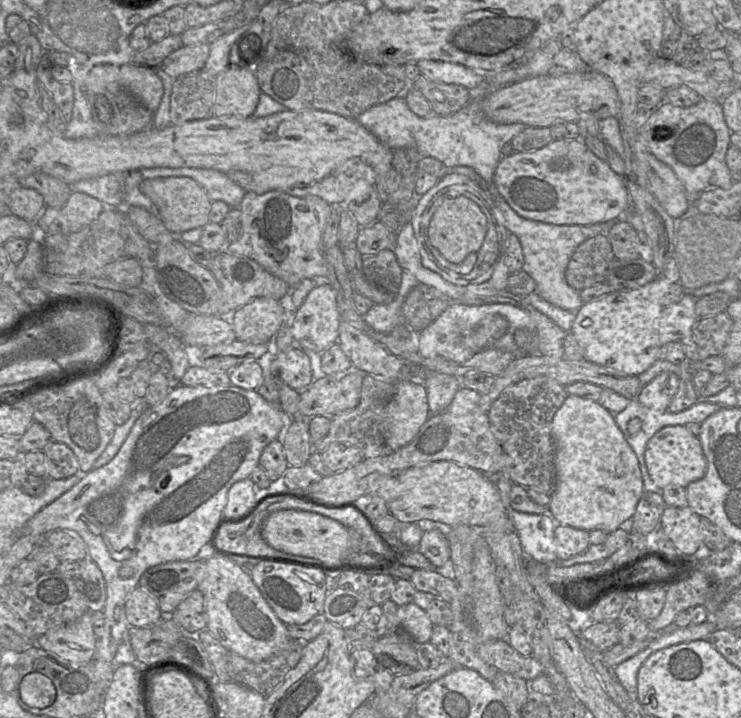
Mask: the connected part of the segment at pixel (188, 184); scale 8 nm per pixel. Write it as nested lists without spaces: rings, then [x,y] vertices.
[[[164,177],[144,180],[140,189],[157,206],[160,219],[175,235],[195,228],[203,228],[210,222],[212,201],[194,179],[188,177]]]

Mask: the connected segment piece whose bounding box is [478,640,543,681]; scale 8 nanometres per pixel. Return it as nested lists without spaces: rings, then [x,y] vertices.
[[[489,640],[478,647],[478,655],[499,672],[509,673],[526,681],[543,674],[540,663],[532,656],[521,656],[506,640]]]

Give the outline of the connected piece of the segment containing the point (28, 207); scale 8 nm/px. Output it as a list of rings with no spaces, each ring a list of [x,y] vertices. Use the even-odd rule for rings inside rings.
[[[15,187],[8,196],[8,212],[30,223],[37,220],[46,208],[44,198],[34,189]]]

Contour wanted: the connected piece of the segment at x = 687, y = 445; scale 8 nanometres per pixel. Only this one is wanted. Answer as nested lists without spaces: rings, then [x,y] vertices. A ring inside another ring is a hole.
[[[685,425],[666,426],[657,431],[647,443],[644,459],[648,473],[659,489],[676,486],[686,488],[703,478],[707,470],[701,442]]]

